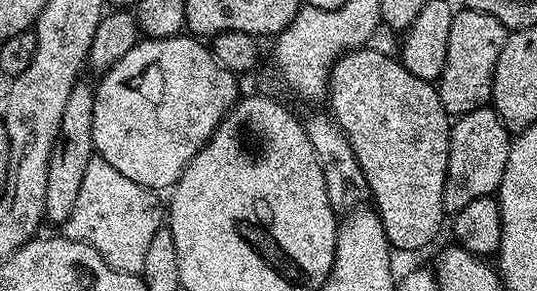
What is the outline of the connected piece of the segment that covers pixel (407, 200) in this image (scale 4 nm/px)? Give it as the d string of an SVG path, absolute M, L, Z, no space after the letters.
M362 47L344 53L338 57L333 64L333 68L329 72L329 92L327 94L327 105L331 110L332 116L335 118L341 130L348 137L351 147L355 151L355 159L359 163L359 167L365 176L365 184L367 186L368 196L373 196L372 204L375 206L375 212L383 223L383 231L387 235L390 246L394 250L397 249L421 249L424 245L429 245L433 241L433 236L441 229L441 220L447 217L445 208L443 207L443 187L447 179L447 159L449 158L449 131L451 128L450 114L445 112L443 103L437 94L436 84L419 79L415 75L411 75L411 71L407 71L407 67L401 65L400 60L396 56L388 57L385 53L380 53L374 47Z

